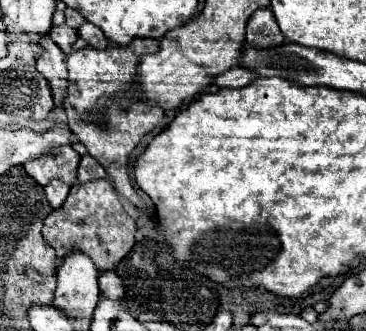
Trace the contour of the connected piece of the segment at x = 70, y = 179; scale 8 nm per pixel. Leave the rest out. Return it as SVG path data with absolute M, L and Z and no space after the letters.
M62 145L62 147L52 149L48 155L42 155L38 159L24 163L24 169L40 185L48 185L52 179L64 181L66 185L76 185L78 163L80 163L80 155L70 145Z

